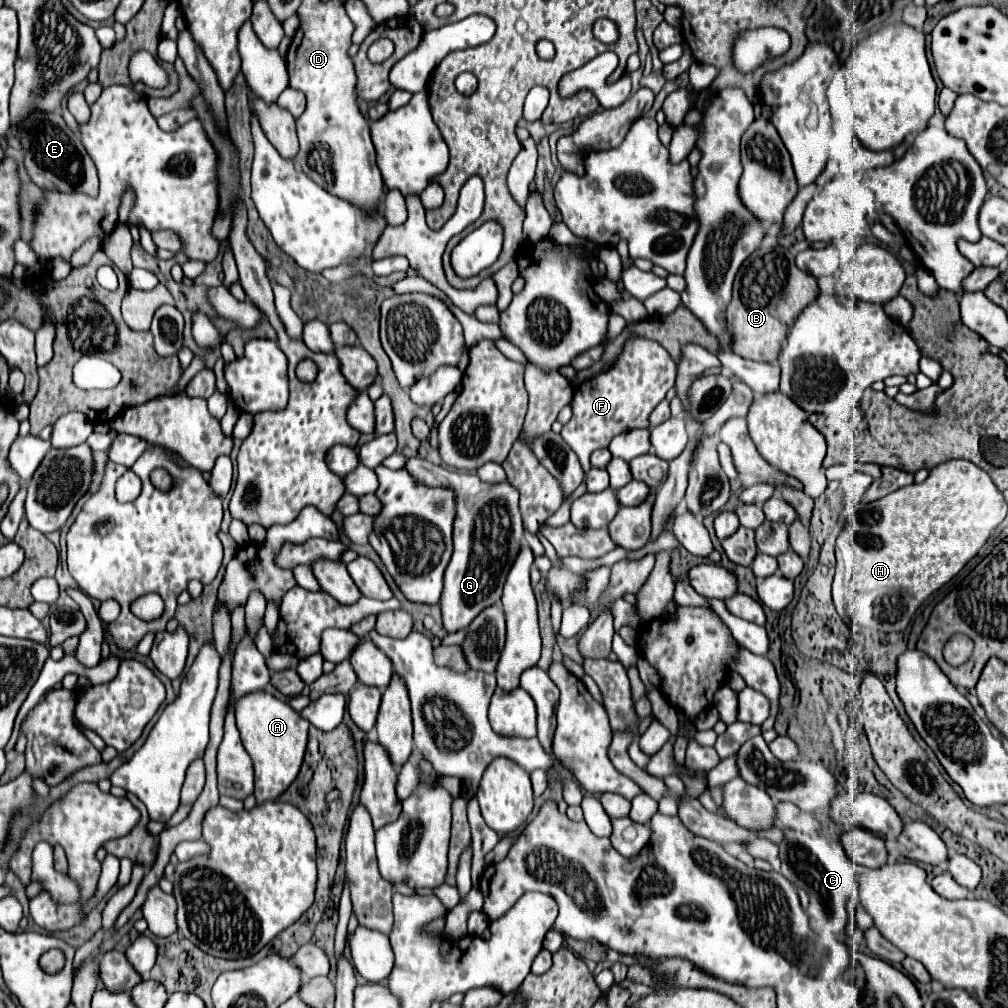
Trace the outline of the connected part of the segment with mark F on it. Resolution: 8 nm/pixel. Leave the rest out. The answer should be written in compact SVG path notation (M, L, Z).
M630 336L624 342L616 362L598 376L582 382L572 400L572 418L562 428L562 438L576 452L584 472L590 466L590 454L598 448L608 448L614 436L624 430L648 428L650 412L666 398L666 392L674 388L676 364L672 356L654 340L644 336Z

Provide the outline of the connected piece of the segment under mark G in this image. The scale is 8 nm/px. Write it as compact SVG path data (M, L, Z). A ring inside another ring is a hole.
M408 458L404 468L418 484L424 484L428 488L450 488L456 494L454 554L444 574L444 592L440 598L440 606L444 628L448 632L468 628L468 624L482 610L500 602L506 576L522 548L524 530L518 508L520 492L508 480L488 484L474 474L450 472L422 458Z

